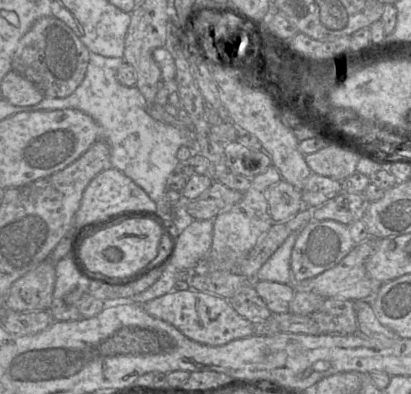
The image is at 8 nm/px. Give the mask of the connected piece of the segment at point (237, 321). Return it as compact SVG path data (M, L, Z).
M198 290L171 291L142 307L149 315L173 325L189 339L204 345L221 346L254 335L254 324L239 315L227 299L215 294Z

